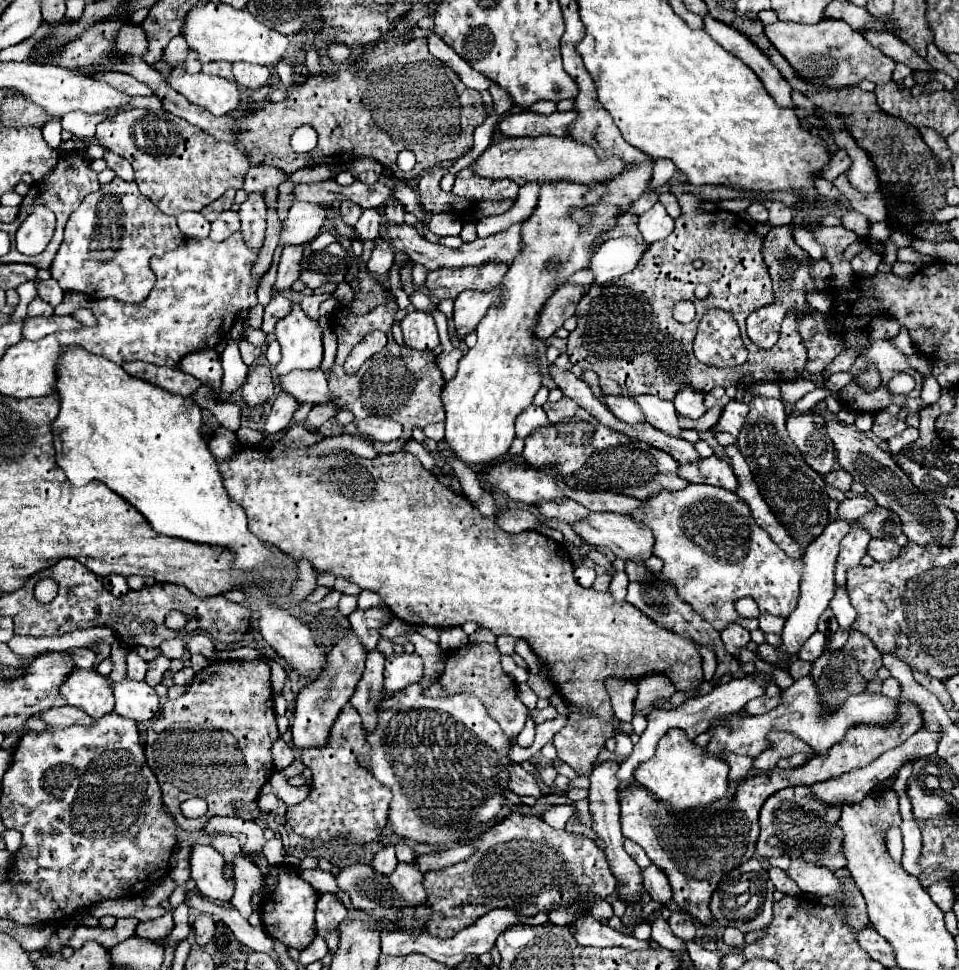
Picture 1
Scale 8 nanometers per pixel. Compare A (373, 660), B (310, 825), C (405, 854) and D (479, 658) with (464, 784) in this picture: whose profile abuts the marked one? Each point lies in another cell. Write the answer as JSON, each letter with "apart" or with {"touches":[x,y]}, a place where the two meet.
{"A":{"touches":[376,713]},"B":{"touches":[375,777]},"C":{"touches":[405,840]},"D":{"touches":[483,704]}}

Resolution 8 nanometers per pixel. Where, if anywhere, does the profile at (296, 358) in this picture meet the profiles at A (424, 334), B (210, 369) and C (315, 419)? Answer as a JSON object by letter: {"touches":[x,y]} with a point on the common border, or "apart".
{"A":"apart","B":"apart","C":"apart"}

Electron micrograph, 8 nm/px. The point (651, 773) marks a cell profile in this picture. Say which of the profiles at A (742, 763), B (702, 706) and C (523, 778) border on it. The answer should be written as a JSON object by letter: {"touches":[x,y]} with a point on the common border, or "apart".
{"A":{"touches":[728,768]},"B":{"touches":[657,745]},"C":"apart"}

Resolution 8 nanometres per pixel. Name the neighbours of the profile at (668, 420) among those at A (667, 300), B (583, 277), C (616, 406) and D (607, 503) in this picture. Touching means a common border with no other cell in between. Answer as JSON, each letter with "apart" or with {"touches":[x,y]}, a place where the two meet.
{"A":{"touches":[653,396]},"B":"apart","C":{"touches":[641,410]},"D":"apart"}

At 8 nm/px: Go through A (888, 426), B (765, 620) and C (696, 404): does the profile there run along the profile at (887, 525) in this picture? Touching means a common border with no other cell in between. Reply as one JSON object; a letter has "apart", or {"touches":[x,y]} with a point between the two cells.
{"A":"apart","B":"apart","C":"apart"}

